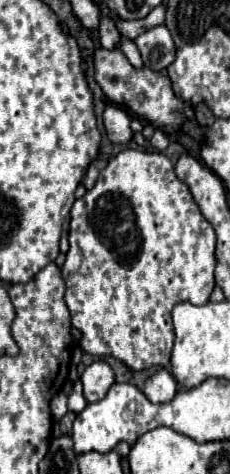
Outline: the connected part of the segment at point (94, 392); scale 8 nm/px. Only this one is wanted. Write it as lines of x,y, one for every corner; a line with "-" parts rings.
95,361
83,371
79,381
83,385
85,399
95,403
95,401
101,401
107,395
107,389
115,383
115,375
113,375
113,369
107,363

